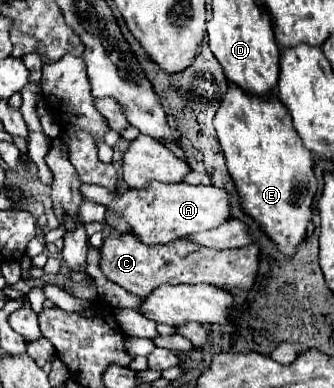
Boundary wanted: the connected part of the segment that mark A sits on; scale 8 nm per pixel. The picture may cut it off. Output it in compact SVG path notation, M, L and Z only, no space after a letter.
M149 182L149 186L137 190L129 188L125 192L107 192L103 186L83 184L79 188L83 200L97 202L107 208L111 214L123 214L123 220L129 224L129 230L143 244L169 244L177 238L187 238L189 234L217 228L221 222L229 220L229 196L225 190L215 186L191 186L191 184L163 184Z

